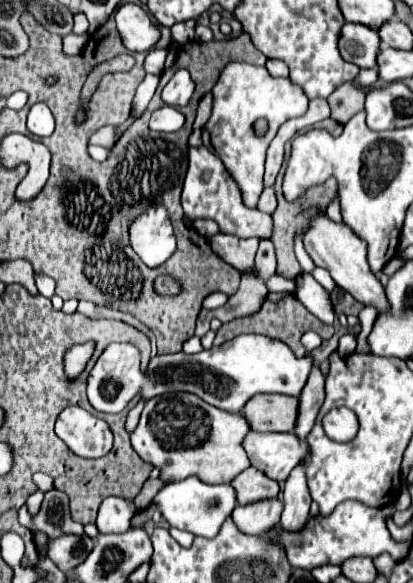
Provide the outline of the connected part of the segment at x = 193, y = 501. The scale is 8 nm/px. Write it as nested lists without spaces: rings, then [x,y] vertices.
[[[190,476],[186,480],[180,482],[172,482],[166,484],[158,490],[158,494],[154,496],[152,504],[162,512],[162,518],[178,530],[186,530],[192,532],[196,536],[204,536],[204,538],[214,538],[220,530],[220,526],[224,524],[224,520],[232,514],[234,506],[236,506],[236,498],[234,498],[234,488],[230,484],[204,484],[202,480]]]

